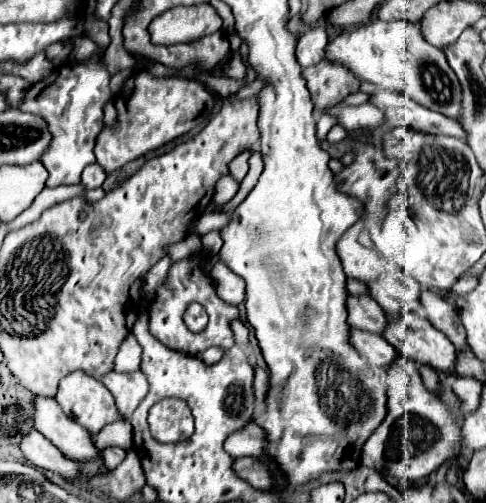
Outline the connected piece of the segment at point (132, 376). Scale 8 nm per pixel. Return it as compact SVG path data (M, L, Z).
M110 371L108 375L102 375L100 381L112 391L116 407L126 419L130 419L132 411L148 393L148 381L142 371L130 371L130 373Z

